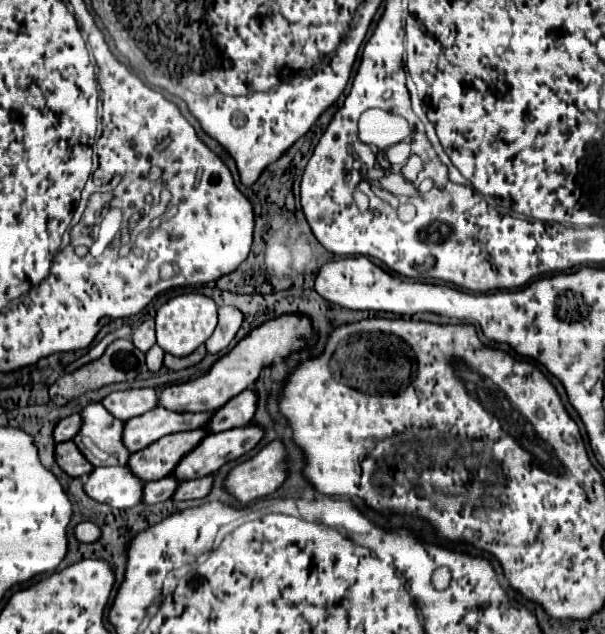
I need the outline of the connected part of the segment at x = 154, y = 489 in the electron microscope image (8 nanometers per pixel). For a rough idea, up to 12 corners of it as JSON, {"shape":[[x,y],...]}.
{"shape":[[167,476],[143,486],[143,506],[173,496],[177,480]]}

